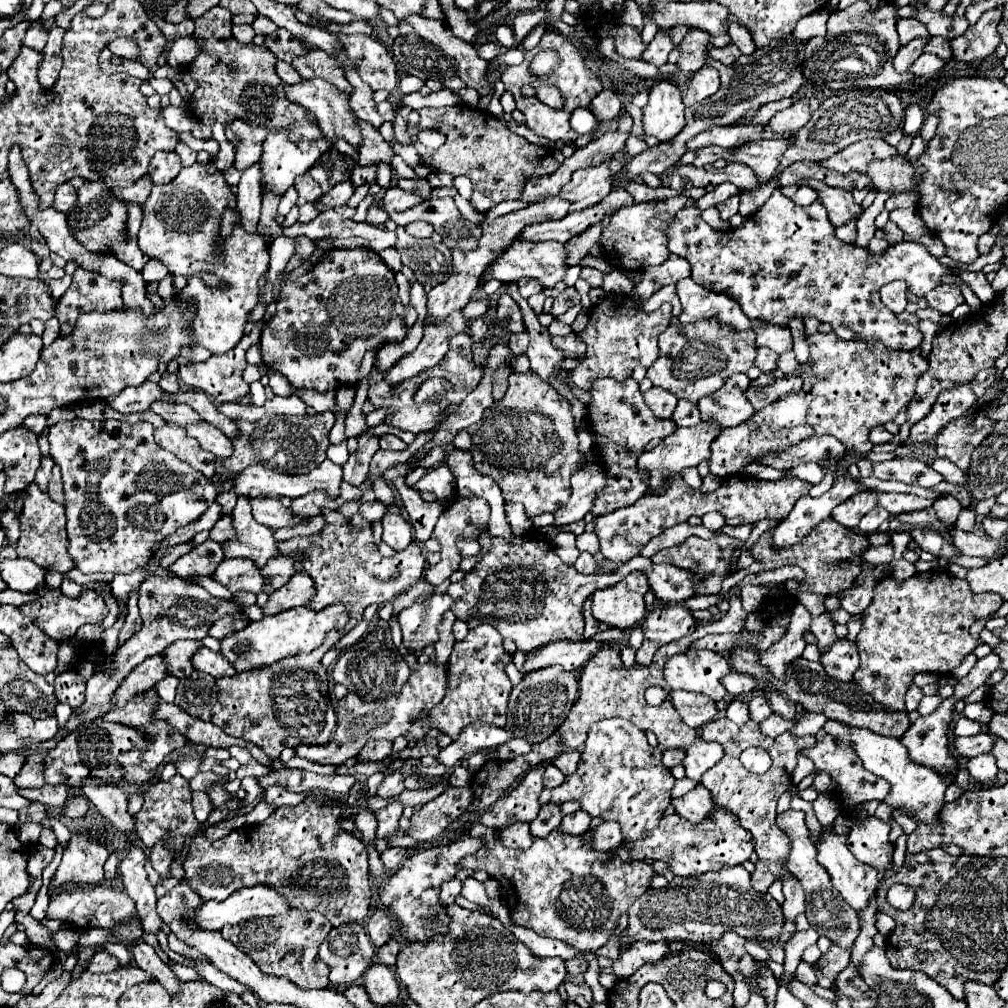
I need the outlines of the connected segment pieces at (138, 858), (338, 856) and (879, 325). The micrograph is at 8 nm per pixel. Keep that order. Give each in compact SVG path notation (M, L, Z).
M130 846L126 856L120 862L120 876L122 884L128 892L128 896L134 900L138 916L144 922L144 932L154 934L160 930L160 918L156 912L156 894L152 884L148 882L146 870L144 870L146 856L136 846Z
M308 794L298 806L280 806L264 824L234 830L216 842L196 836L184 860L184 880L204 900L222 902L236 890L270 884L290 898L292 908L318 910L332 926L364 920L370 912L366 846L338 826L338 808L320 806L316 798L324 794Z
M776 188L768 202L740 228L732 228L726 232L712 230L702 220L700 210L692 206L682 208L674 216L672 224L666 226L664 234L668 238L668 250L690 262L692 280L712 292L730 294L748 318L760 318L764 322L774 324L788 324L794 314L798 314L800 318L816 316L820 322L828 322L834 334L842 340L862 338L870 344L874 340L880 340L884 346L890 346L894 350L918 348L922 344L924 334L918 330L918 326L904 324L890 310L886 310L886 306L882 306L880 302L878 290L892 280L906 280L916 296L926 296L934 286L940 284L940 276L950 272L918 242L900 242L888 248L888 252L882 256L874 256L868 250L858 248L854 244L844 244L834 236L834 226L826 216L826 208L818 200L810 206L798 206L790 198L782 196L780 188Z

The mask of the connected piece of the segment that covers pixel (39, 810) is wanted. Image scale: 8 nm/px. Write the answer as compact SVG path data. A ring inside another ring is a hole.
M32 802L26 810L20 810L20 820L22 822L44 822L48 810L40 802Z

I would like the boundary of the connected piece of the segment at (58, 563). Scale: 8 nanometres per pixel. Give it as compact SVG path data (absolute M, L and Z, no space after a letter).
M28 486L24 496L24 510L20 514L20 540L18 540L18 558L28 558L46 570L68 572L74 568L74 562L68 554L68 534L66 534L66 510L62 504L56 504L48 498L46 492L38 486Z

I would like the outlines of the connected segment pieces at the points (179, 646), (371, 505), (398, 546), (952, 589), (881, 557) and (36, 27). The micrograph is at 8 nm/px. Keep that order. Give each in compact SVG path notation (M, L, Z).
M178 640L172 642L164 652L164 662L166 662L166 674L168 676L176 676L176 678L184 678L186 674L190 674L194 668L190 666L190 656L194 654L194 650L198 650L202 646L202 642L190 642L190 640Z
M380 500L366 502L366 504L360 506L360 514L362 514L366 520L370 520L370 522L380 520L380 518L386 514L386 510L388 510L388 506L386 506L384 502L380 502Z
M386 514L382 518L382 540L394 550L404 550L412 542L412 526L400 514Z
M930 570L918 576L914 574L912 578L904 580L900 586L896 586L896 580L892 576L882 578L880 584L874 588L872 604L864 610L862 630L856 637L860 668L854 674L854 682L862 690L878 698L878 702L882 702L886 708L904 710L904 696L912 686L914 676L918 672L932 672L938 676L946 676L956 666L960 666L962 658L968 656L978 646L978 642L972 640L972 636L968 634L968 628L978 618L990 618L1000 606L1002 598L998 598L998 594L972 594L970 586L966 586L966 580L954 578L944 570Z
M886 544L886 546L870 546L864 554L862 554L862 562L872 562L874 566L878 564L890 564L892 560L892 546Z
M42 20L32 22L30 30L26 32L24 46L30 46L30 48L34 48L34 50L44 50L44 46L46 46L46 30L44 30Z

